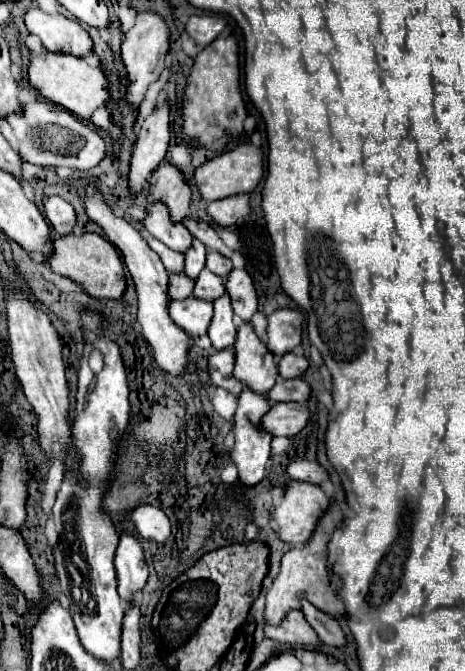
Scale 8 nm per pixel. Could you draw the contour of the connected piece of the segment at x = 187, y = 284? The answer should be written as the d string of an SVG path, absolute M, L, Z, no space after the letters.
M169 274L169 296L173 300L185 300L185 296L193 296L193 284L185 274Z

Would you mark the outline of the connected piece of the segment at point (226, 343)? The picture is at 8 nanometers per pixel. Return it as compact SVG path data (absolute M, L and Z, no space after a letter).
M223 294L219 300L213 302L215 306L215 314L209 326L209 338L215 350L225 350L233 346L235 334L237 334L237 326L233 322L233 310L231 310L231 302L229 296Z

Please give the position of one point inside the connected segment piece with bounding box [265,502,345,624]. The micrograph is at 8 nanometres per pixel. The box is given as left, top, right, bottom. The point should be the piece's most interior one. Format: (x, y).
(303, 574)

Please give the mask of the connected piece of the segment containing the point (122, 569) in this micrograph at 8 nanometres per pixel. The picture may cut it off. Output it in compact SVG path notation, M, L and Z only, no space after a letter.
M125 530L119 538L119 546L115 552L115 570L119 580L119 596L129 606L139 598L149 574L143 558L143 548L129 530Z

